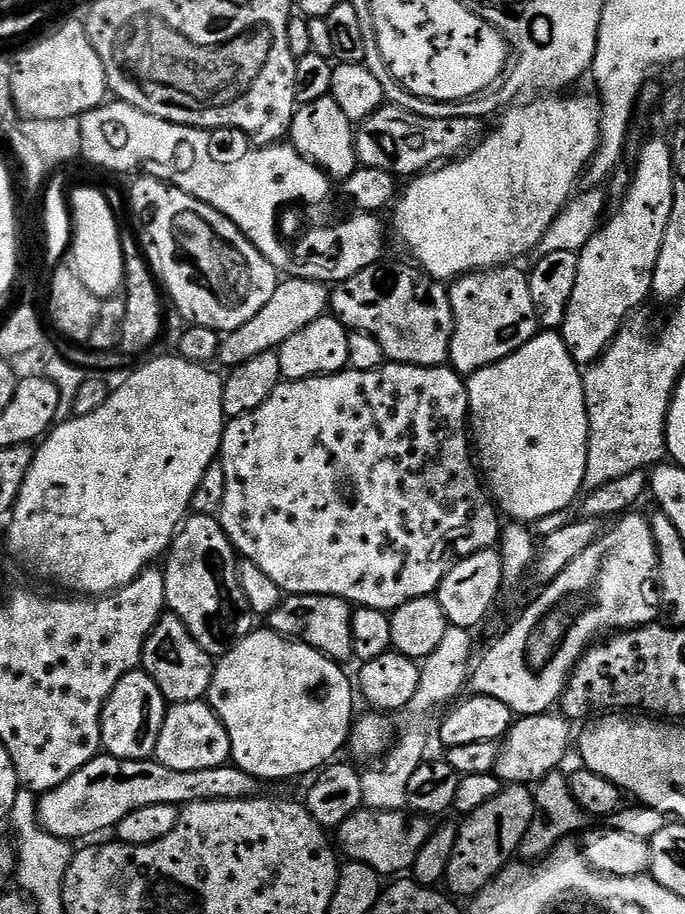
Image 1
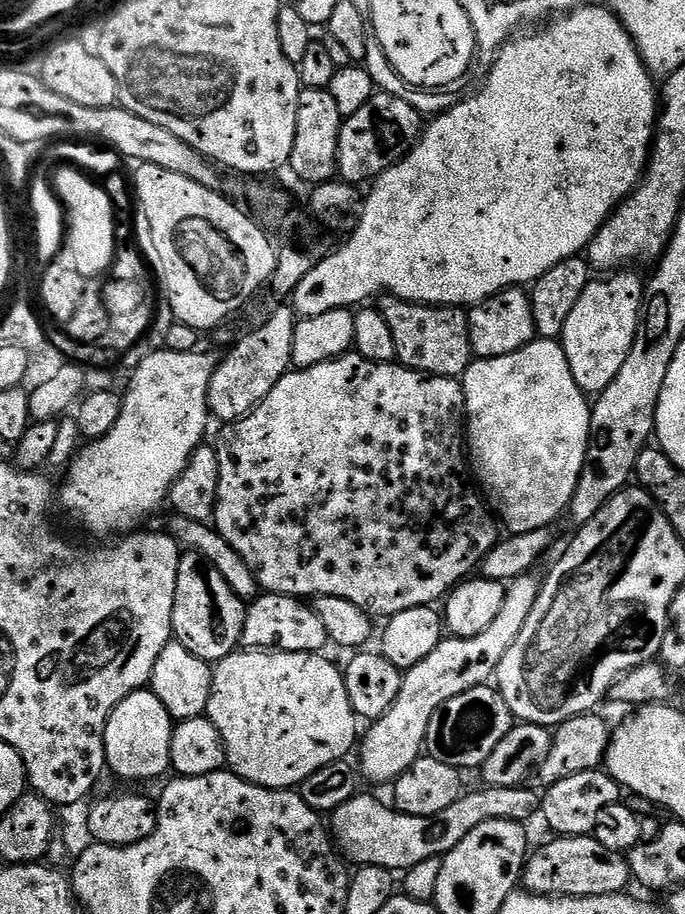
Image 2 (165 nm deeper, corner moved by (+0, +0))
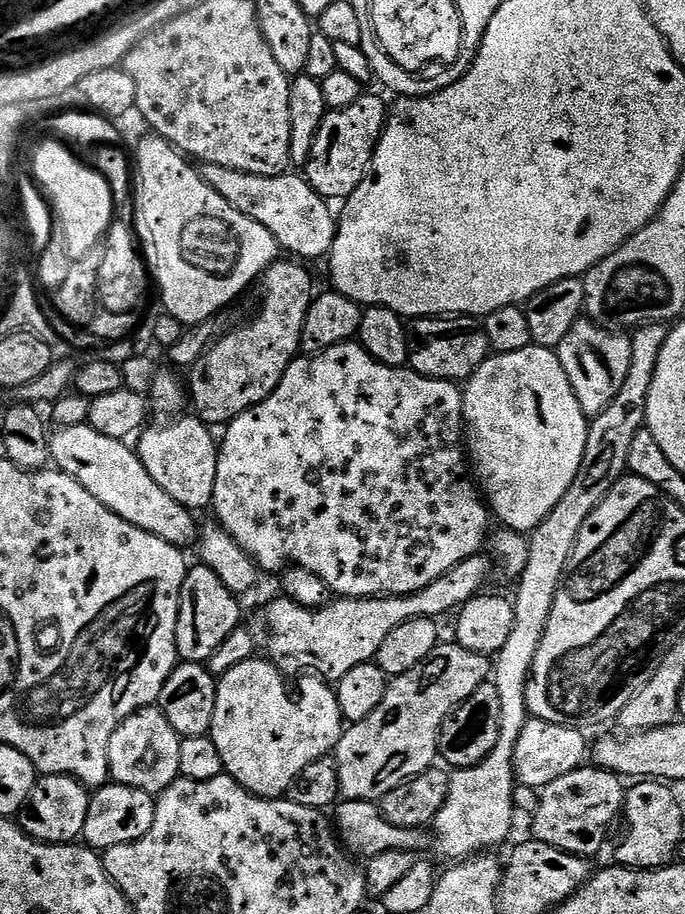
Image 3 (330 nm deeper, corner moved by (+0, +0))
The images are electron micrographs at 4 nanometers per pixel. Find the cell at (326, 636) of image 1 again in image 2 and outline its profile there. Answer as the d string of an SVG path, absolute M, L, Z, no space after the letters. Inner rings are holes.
M264 592L247 605L240 643L248 650L320 654L325 651L324 647L329 647L330 641L326 634L326 626L322 626L322 618L318 618L311 603L277 592Z

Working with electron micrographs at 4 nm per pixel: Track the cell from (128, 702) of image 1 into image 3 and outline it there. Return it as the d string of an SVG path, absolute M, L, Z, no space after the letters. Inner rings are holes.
M159 707L142 708L134 715L127 716L122 726L114 730L114 738L110 738L108 770L111 779L117 784L134 786L153 794L165 792L180 776L178 746L181 739L174 726L166 722Z

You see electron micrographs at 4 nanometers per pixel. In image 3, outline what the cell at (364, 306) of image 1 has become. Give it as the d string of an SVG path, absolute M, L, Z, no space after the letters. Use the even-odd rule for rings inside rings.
M430 316L416 318L410 324L408 341L412 371L435 380L467 381L490 355L484 325L474 316Z

